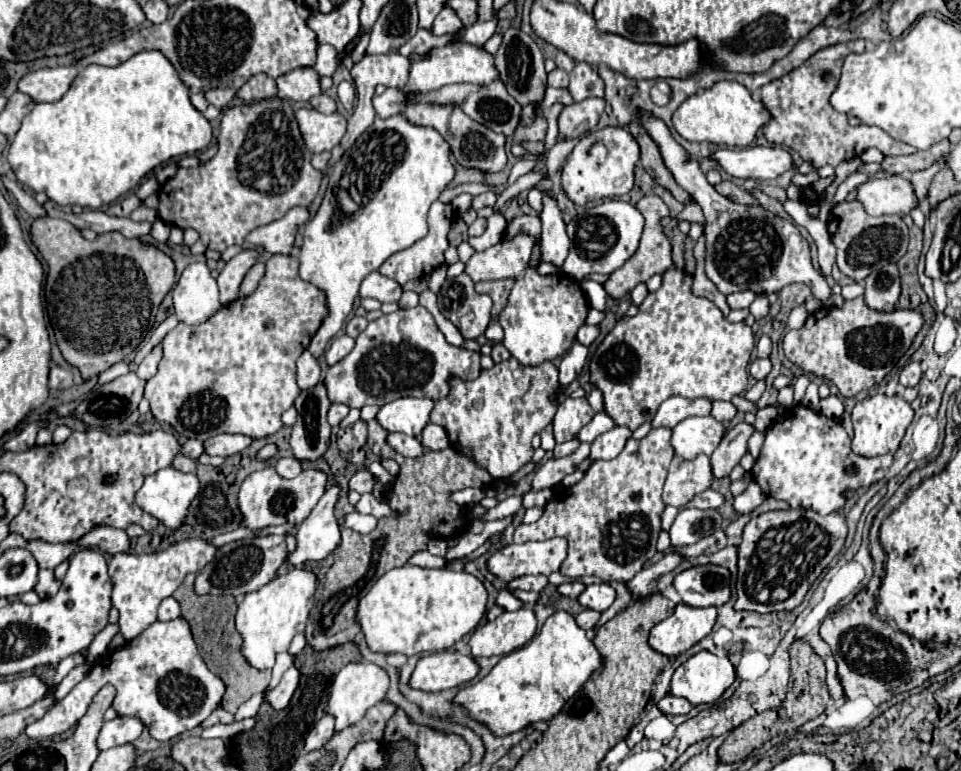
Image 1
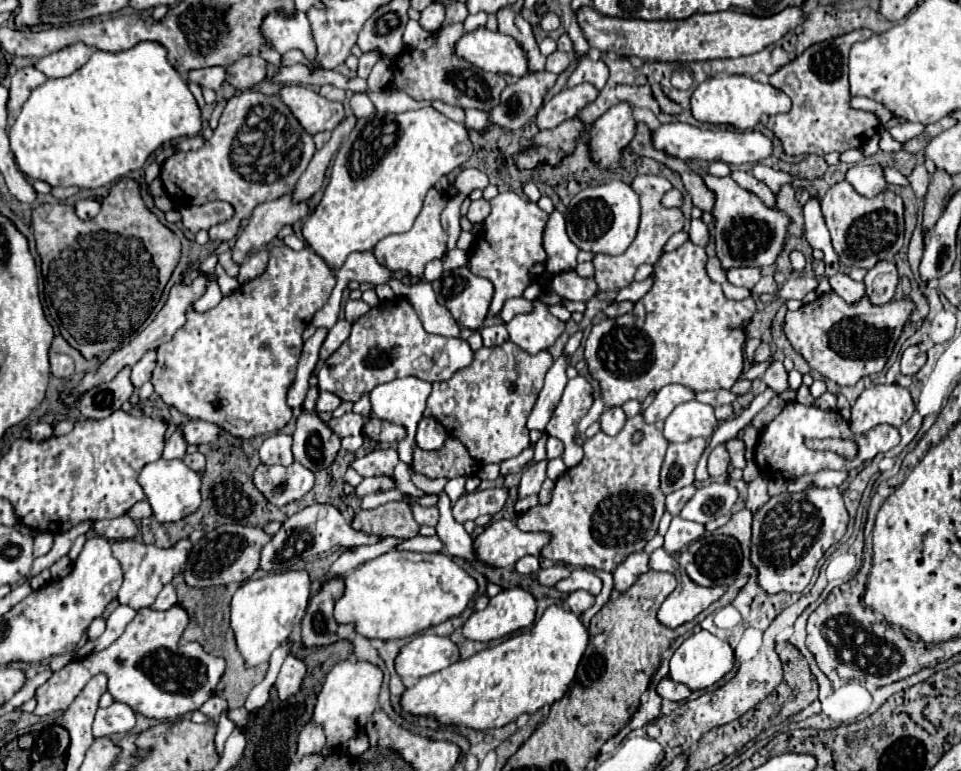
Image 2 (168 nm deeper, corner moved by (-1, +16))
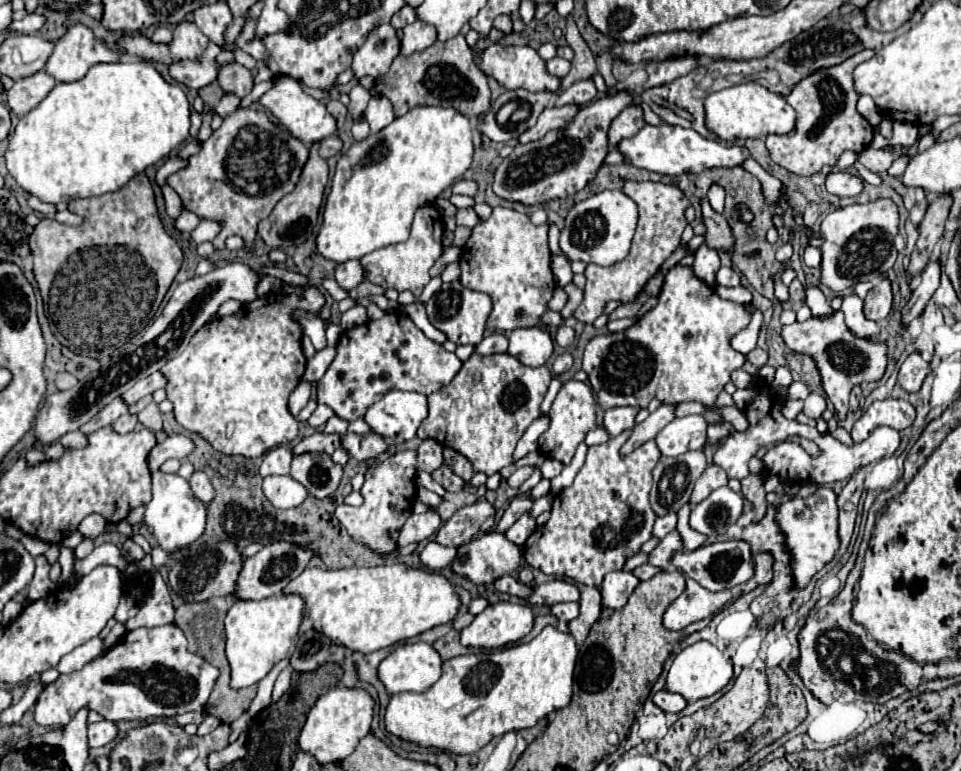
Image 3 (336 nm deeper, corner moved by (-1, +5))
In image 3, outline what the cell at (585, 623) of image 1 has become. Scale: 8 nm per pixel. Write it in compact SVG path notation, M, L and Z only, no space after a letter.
M559 603L551 611L559 621L573 621L579 617L579 603Z

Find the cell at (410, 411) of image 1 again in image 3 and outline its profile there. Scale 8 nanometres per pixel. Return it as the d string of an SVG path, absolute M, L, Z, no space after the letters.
M389 391L377 403L373 403L365 421L371 431L379 433L387 441L401 445L415 437L421 421L427 417L427 397L409 391Z

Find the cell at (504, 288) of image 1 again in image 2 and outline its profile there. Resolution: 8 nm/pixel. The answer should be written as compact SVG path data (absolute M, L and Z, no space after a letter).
M501 192L491 200L491 214L485 218L483 230L475 236L469 254L469 270L491 280L491 284L495 286L489 316L497 316L505 300L523 296L525 288L535 280L531 268L535 264L543 264L547 258L543 250L543 230L547 220L547 212L543 212L535 202L519 198L515 192Z

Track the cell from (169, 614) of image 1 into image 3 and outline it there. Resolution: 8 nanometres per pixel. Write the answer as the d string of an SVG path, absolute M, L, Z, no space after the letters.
M141 541L141 547L145 551L145 557L139 561L139 565L151 573L153 577L153 593L149 597L149 601L139 609L139 615L135 615L135 619L129 619L125 623L125 627L137 629L137 627L159 627L159 625L167 625L173 621L173 603L171 603L171 595L167 589L167 583L163 581L161 573L155 569L153 561L151 561L151 547L147 541Z

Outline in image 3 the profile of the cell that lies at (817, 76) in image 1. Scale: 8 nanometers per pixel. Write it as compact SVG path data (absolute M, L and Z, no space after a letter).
M863 49L851 59L845 59L839 65L819 69L809 77L801 79L785 101L797 111L797 123L793 131L785 135L767 135L767 149L771 159L797 175L815 175L825 167L835 167L843 151L861 153L873 141L873 127L857 113L855 103L859 95L853 89L853 69L871 59L875 51Z

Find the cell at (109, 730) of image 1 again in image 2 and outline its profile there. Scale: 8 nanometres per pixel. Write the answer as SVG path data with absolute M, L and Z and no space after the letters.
M113 702L109 708L99 708L93 722L93 736L111 736L117 732L129 732L135 726L135 712L131 706Z

